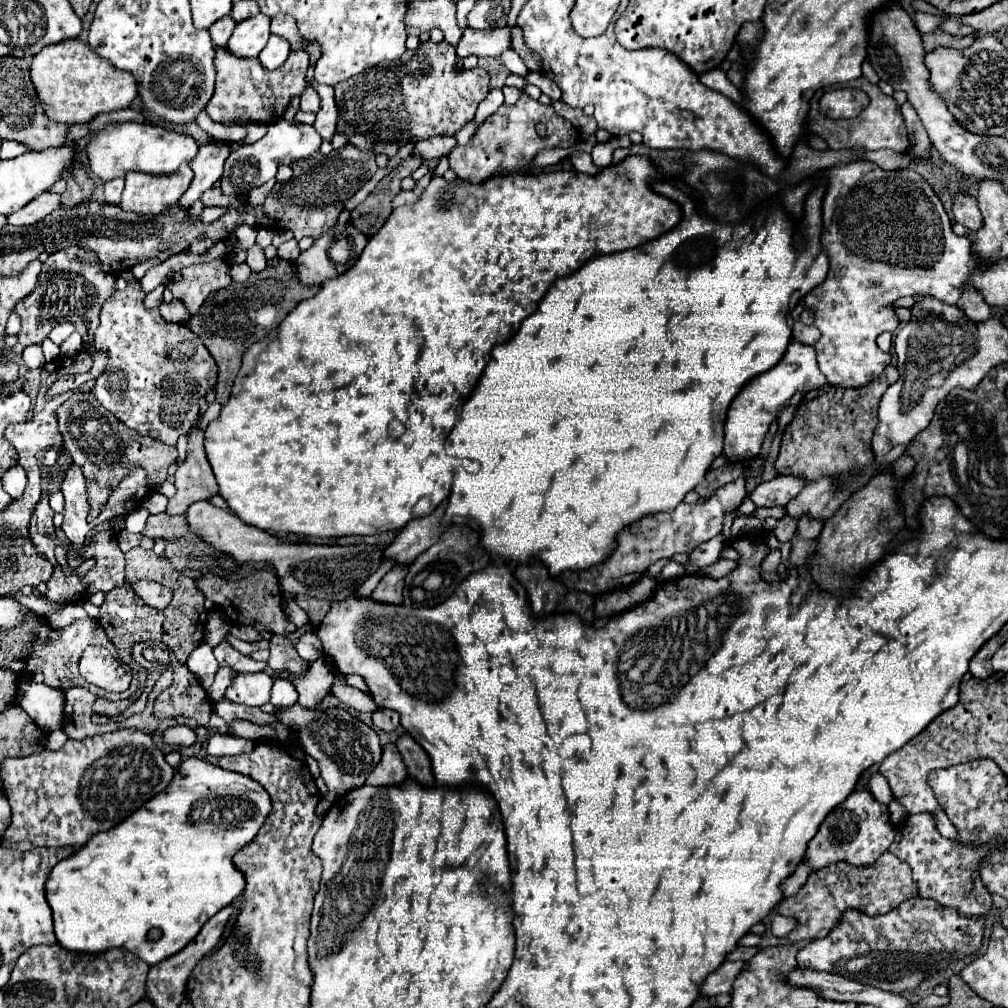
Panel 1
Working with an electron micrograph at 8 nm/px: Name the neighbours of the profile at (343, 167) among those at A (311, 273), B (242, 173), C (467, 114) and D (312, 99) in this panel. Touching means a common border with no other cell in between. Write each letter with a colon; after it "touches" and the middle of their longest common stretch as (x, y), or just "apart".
A: touches (325, 232)
B: touches (305, 158)
C: touches (360, 149)
D: apart

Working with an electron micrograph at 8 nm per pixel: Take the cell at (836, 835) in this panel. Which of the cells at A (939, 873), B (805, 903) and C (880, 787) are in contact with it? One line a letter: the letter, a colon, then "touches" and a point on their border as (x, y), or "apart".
A: touches (893, 838)
B: touches (850, 863)
C: touches (875, 798)

